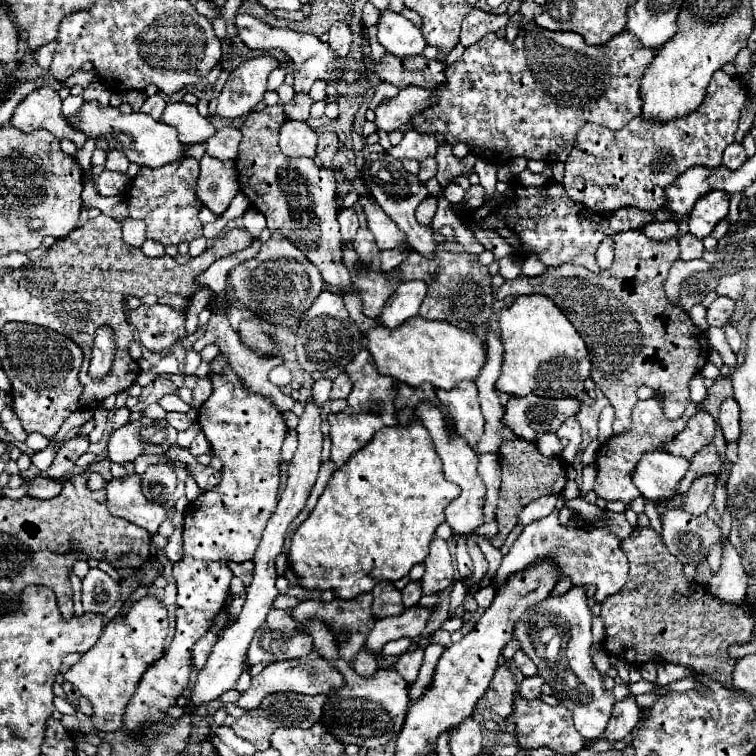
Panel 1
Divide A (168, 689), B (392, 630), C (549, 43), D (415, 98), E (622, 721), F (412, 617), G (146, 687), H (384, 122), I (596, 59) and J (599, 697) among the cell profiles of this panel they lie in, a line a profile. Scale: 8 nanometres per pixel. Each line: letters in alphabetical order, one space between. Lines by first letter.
A G
B F
C I
D H
E
J

